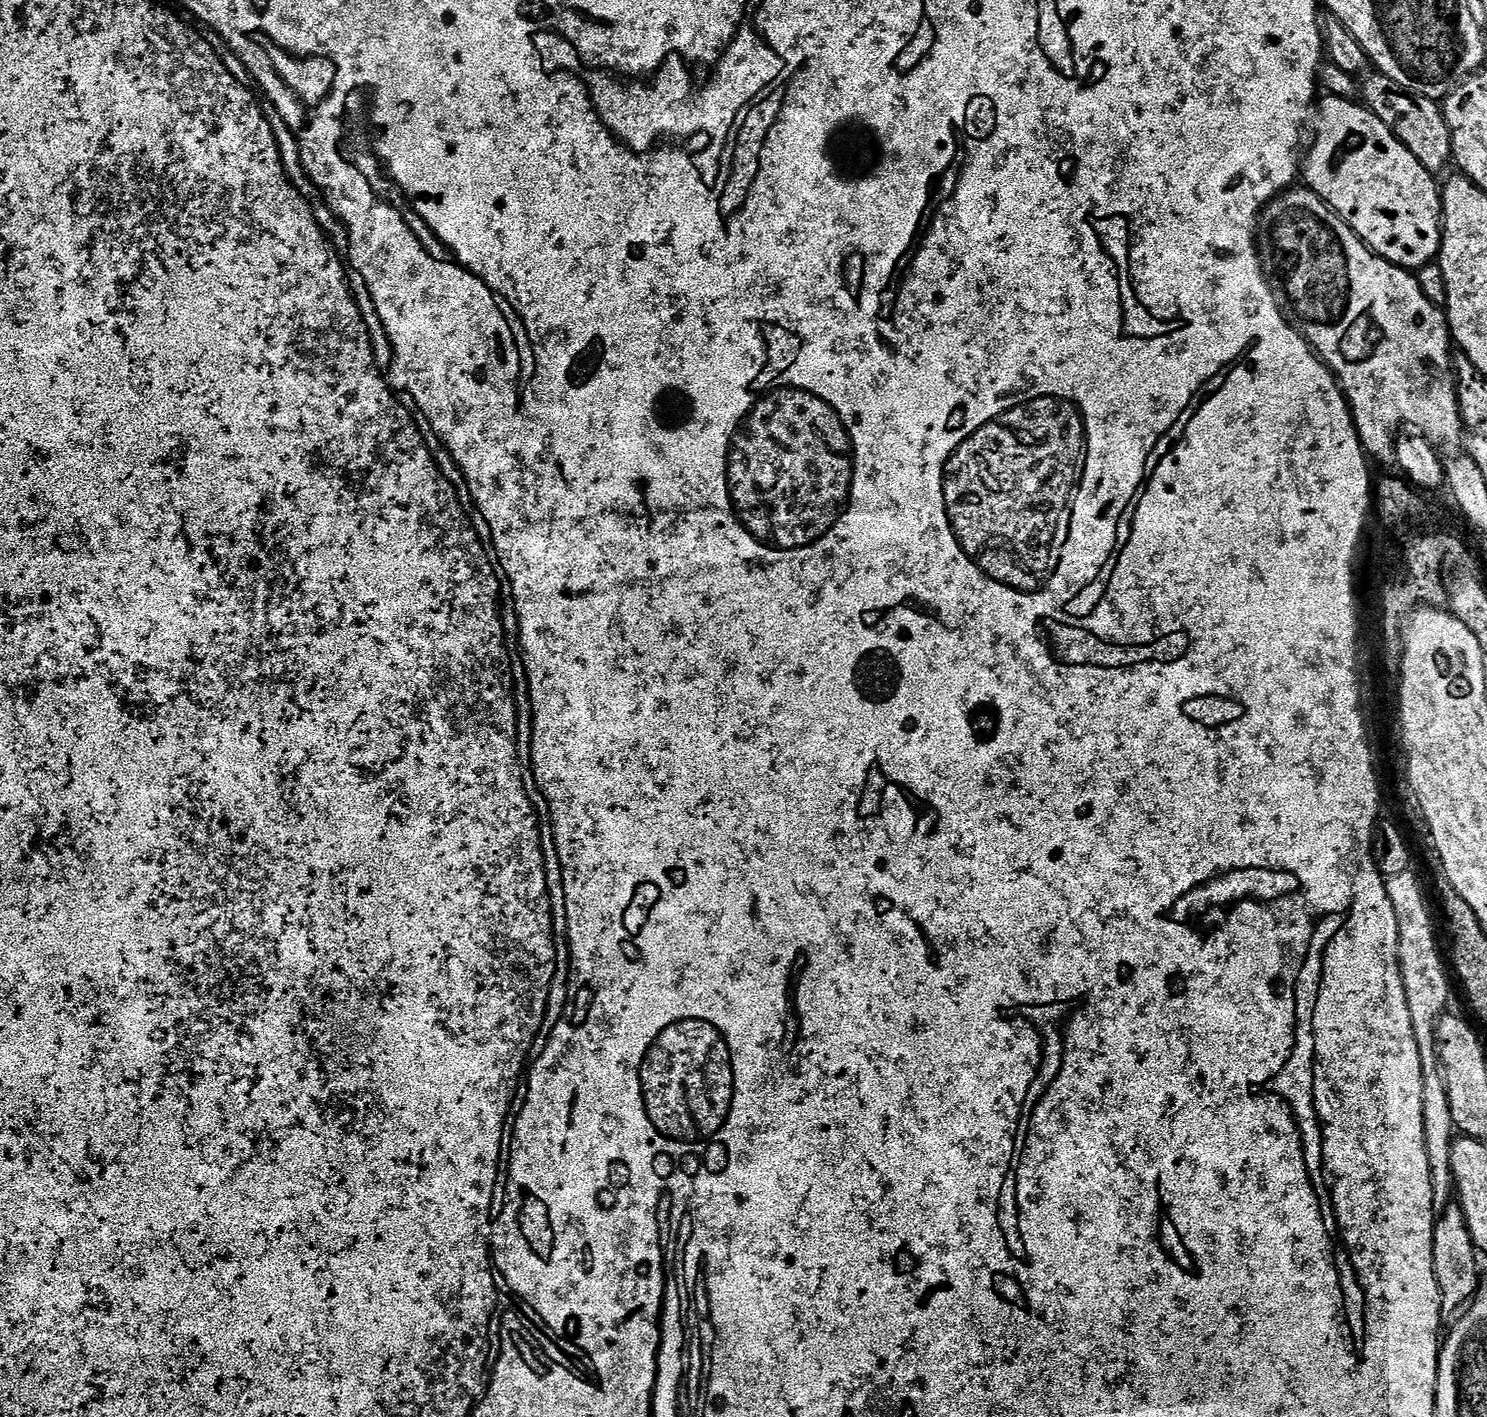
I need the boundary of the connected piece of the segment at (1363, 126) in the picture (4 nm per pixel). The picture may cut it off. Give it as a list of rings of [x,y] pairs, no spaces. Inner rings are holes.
[[[1325,95],[1323,99],[1318,104],[1320,129],[1316,132],[1316,141],[1308,157],[1305,155],[1302,160],[1303,183],[1317,192],[1321,200],[1339,214],[1377,256],[1409,270],[1419,270],[1433,263],[1440,255],[1442,239],[1442,192],[1438,184],[1436,188],[1437,177],[1427,172],[1422,162],[1402,146],[1386,122],[1365,108],[1363,103],[1332,95]]]

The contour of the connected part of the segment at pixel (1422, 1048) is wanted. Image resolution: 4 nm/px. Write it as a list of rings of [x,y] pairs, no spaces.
[[[1415,871],[1398,874],[1387,881],[1390,902],[1394,902],[1394,914],[1398,914],[1400,931],[1400,972],[1404,975],[1404,989],[1410,1006],[1410,1022],[1414,1022],[1414,1038],[1418,1042],[1418,1054],[1422,1058],[1424,1075],[1424,1093],[1422,1094],[1422,1126],[1426,1138],[1426,1158],[1430,1158],[1432,1175],[1432,1207],[1443,1210],[1448,1207],[1454,1196],[1452,1179],[1452,1145],[1456,1123],[1450,1114],[1450,1098],[1446,1094],[1444,1073],[1440,1070],[1440,1059],[1436,1049],[1436,1024],[1445,1015],[1448,1004],[1448,976],[1444,973],[1444,964],[1440,961],[1440,952],[1436,949],[1436,932],[1432,929],[1432,916],[1428,913],[1428,904],[1424,901],[1424,892],[1416,881]]]

